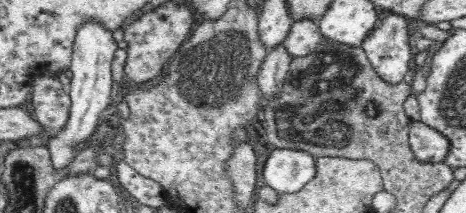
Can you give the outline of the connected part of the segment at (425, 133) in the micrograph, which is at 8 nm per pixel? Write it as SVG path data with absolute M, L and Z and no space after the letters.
M411 121L407 136L413 154L423 163L445 163L449 156L450 141L445 134L419 121Z

